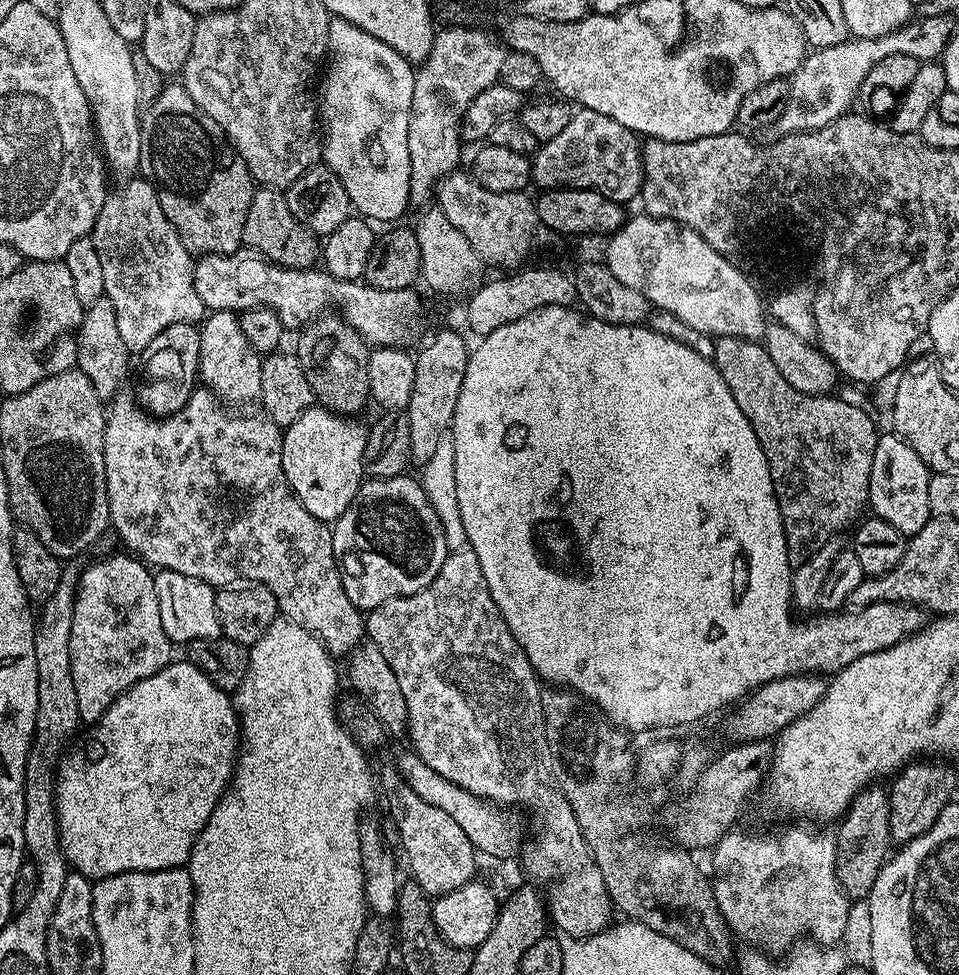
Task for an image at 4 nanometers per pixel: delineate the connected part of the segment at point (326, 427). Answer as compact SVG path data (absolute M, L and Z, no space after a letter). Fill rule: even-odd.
M319 406L306 410L298 422L283 429L282 470L286 474L286 482L314 518L335 522L346 506L354 502L360 485L366 479L364 451L368 429L369 425L363 424L360 418L342 416Z

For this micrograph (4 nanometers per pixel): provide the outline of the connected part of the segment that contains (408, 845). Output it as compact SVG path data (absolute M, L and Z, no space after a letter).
M388 762L378 772L378 788L384 791L384 800L388 803L388 812L396 823L396 832L400 835L400 844L404 847L404 856L408 859L408 868L412 871L411 879L429 898L442 894L450 894L450 890L458 890L462 886L473 883L476 872L478 853L473 848L470 838L445 814L438 806L430 806L430 802L422 802L414 790L404 781L395 763Z

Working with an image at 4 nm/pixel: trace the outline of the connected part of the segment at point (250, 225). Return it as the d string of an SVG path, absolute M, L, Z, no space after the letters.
M260 186L252 193L250 214L246 214L244 244L254 252L261 252L273 264L284 268L311 268L318 260L318 237L294 214L290 214L288 197L283 191Z

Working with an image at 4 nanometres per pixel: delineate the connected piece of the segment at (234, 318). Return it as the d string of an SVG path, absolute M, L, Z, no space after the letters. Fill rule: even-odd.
M212 312L205 315L199 325L202 338L200 351L200 380L203 387L209 389L225 405L240 406L259 401L262 386L262 370L260 369L261 353L252 349L242 334L240 317L235 312Z

